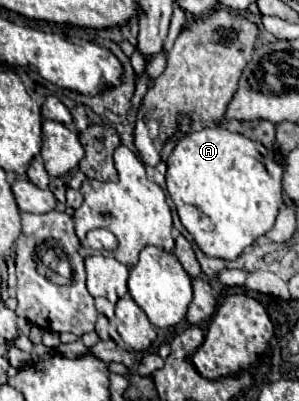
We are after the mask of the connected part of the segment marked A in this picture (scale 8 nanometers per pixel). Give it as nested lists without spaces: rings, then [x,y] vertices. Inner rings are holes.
[[[207,126],[179,138],[173,148],[173,154],[167,160],[167,174],[165,174],[167,190],[179,212],[179,218],[195,238],[197,246],[211,258],[223,258],[223,260],[239,258],[245,252],[245,248],[249,248],[259,236],[267,234],[275,224],[275,216],[283,202],[281,182],[279,184],[275,182],[273,190],[273,178],[269,176],[265,166],[255,158],[255,154],[257,154],[255,142],[245,138],[243,134],[233,134],[219,126]],[[271,192],[273,192],[273,204],[265,206],[263,202],[267,202]]]

